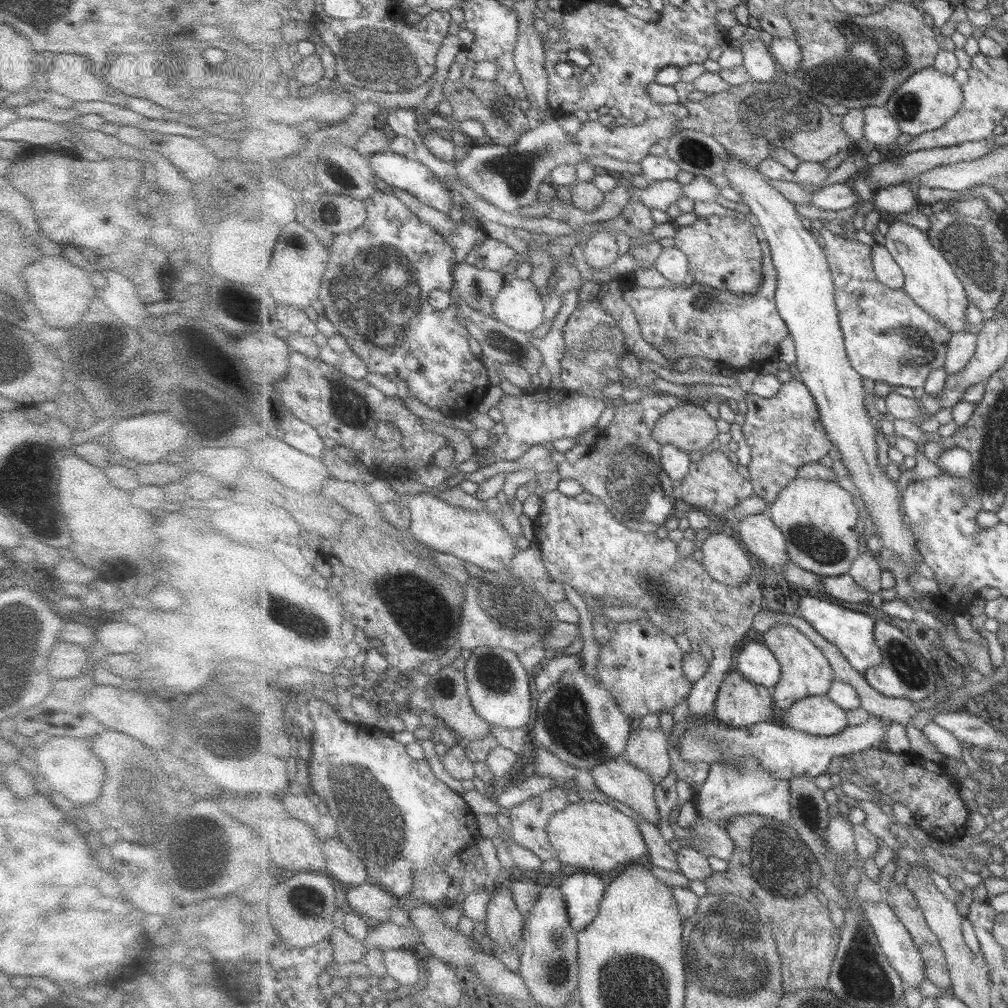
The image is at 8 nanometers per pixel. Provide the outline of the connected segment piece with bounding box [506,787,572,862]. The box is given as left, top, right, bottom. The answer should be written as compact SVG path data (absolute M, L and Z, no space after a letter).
M559 787L552 788L534 798L525 800L521 804L509 809L506 814L511 824L509 837L519 844L519 846L523 846L523 848L534 852L543 862L551 860L559 861L556 847L552 845L548 835L548 824L551 817L557 812L565 810L571 804L571 800L565 794L565 790Z

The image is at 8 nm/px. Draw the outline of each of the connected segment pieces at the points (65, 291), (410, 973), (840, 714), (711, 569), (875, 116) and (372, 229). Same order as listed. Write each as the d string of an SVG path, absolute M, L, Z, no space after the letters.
M43 256L31 266L25 268L25 280L27 280L27 291L33 306L39 310L41 318L51 328L71 328L75 326L87 312L89 301L95 294L95 288L89 284L87 272L83 268L73 266L63 256Z
M401 948L383 952L386 972L399 986L412 986L421 980L423 962L413 949Z
M829 695L807 697L791 709L781 712L778 722L795 731L816 736L834 736L847 726L847 710L833 702Z
M727 532L713 535L702 536L702 560L705 570L712 575L717 582L724 583L727 586L742 586L752 580L754 576L751 560L747 558L749 552L738 542L736 535L728 535Z
M868 106L862 109L862 113L865 119L864 143L876 149L895 146L897 136L902 133L895 115L886 106Z
M377 191L364 203L368 217L363 226L333 235L329 248L333 258L329 258L329 270L319 298L324 306L323 315L335 324L349 347L365 361L369 372L398 376L408 385L411 398L442 413L467 418L479 408L487 390L495 382L491 366L471 352L469 340L472 334L457 320L460 312L455 298L445 310L435 310L427 300L433 290L453 295L457 252L445 242L445 235L423 222L393 192Z

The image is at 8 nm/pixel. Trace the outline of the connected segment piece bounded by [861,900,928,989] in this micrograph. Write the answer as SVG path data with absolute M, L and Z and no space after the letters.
M861 900L863 908L867 913L871 926L874 926L876 935L891 966L901 975L902 981L906 986L917 989L927 980L926 960L913 940L909 929L901 922L901 919L892 906L884 900L878 903L869 903Z

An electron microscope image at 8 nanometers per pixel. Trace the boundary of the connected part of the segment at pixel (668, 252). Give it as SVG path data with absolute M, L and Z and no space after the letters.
M675 246L664 248L654 268L670 285L686 286L691 282L687 256Z

